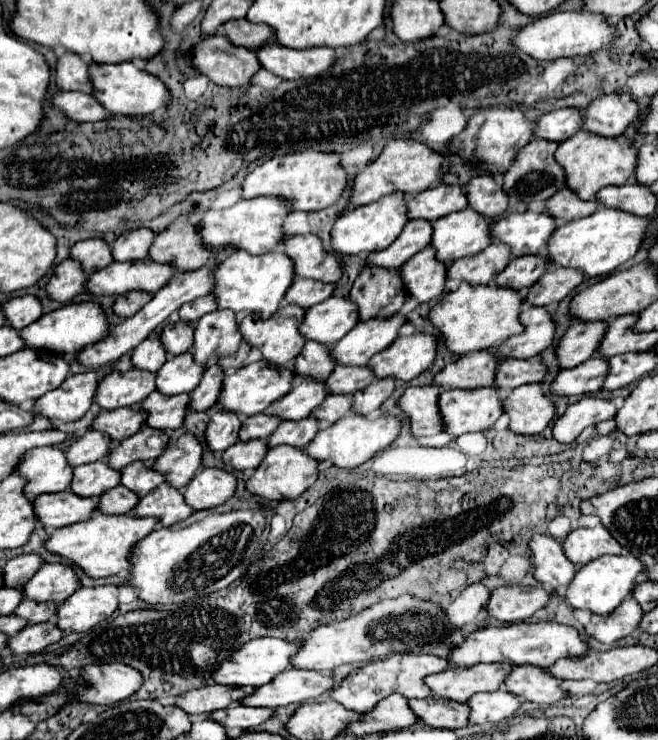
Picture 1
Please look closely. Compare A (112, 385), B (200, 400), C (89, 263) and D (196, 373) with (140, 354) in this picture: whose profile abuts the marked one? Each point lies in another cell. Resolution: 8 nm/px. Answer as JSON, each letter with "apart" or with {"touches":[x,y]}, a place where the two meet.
{"A":{"touches":[145,369]},"B":"apart","C":"apart","D":{"touches":[162,364]}}

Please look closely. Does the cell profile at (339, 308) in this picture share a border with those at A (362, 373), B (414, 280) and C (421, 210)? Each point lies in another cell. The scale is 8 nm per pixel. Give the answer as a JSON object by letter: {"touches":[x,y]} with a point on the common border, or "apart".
{"A":"apart","B":"apart","C":"apart"}

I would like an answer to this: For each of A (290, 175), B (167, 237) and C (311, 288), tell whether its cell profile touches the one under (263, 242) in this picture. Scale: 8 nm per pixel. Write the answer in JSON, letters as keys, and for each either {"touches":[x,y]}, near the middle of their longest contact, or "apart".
{"A":{"touches":[272,195]},"B":{"touches":[202,240]},"C":"apart"}

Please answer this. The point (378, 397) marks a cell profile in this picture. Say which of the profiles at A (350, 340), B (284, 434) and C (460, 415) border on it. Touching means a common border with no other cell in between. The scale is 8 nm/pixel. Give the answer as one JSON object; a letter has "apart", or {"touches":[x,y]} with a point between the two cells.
{"A":"apart","B":"apart","C":"apart"}

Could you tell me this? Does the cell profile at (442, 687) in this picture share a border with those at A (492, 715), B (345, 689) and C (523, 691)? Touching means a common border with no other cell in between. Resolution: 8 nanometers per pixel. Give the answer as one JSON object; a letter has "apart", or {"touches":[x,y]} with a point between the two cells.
{"A":{"touches":[482,692]},"B":{"touches":[430,674]},"C":{"touches":[505,676]}}

